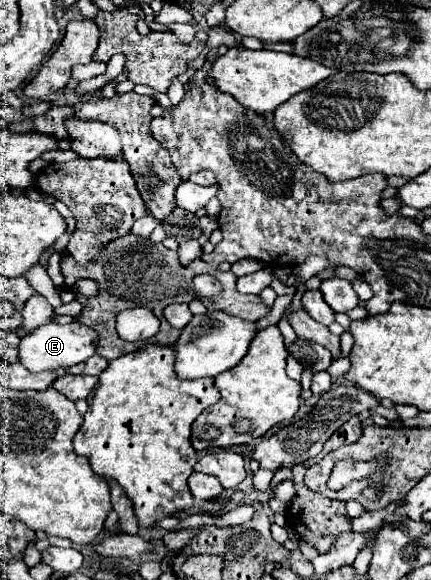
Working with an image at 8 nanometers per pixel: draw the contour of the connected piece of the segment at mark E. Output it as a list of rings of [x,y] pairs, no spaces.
[[[48,323],[42,325],[40,329],[28,333],[20,341],[20,363],[28,371],[46,371],[46,369],[60,369],[68,365],[76,365],[86,361],[96,353],[98,345],[98,333],[82,323],[70,323],[70,325],[58,325],[58,323]]]

